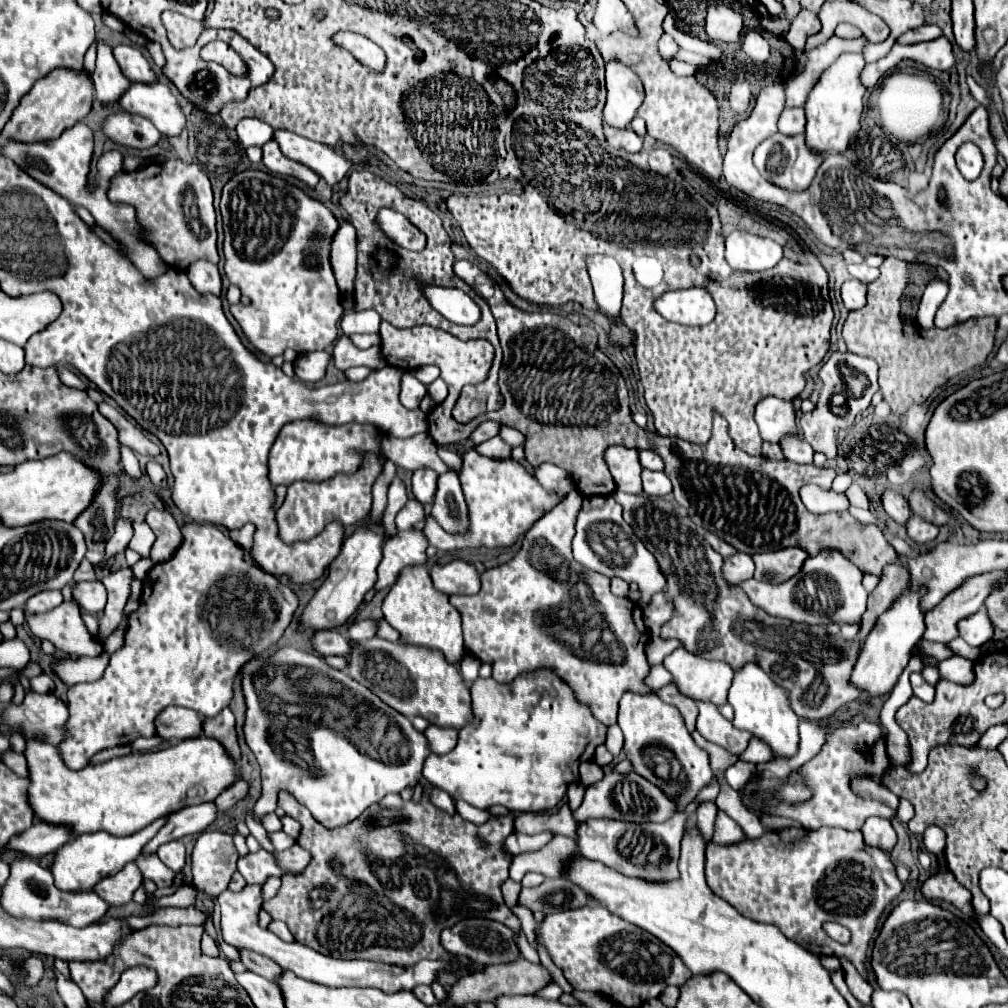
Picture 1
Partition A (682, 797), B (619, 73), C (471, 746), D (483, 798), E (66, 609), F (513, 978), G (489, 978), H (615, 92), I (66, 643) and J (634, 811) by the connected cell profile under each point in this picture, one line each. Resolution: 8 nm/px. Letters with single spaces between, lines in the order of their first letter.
A
B H
C D
E I
F G
J

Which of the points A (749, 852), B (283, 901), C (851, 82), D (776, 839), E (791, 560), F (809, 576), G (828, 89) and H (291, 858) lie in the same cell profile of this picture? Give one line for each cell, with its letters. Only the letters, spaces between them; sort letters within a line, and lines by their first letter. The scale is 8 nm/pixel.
A D
B
C G
E
F
H

